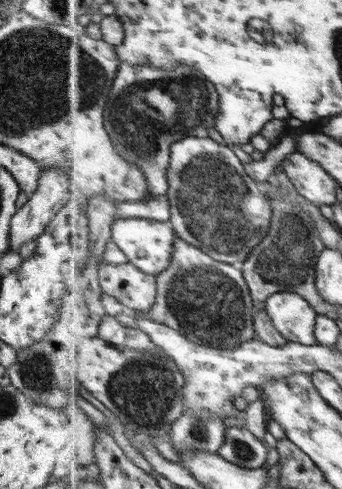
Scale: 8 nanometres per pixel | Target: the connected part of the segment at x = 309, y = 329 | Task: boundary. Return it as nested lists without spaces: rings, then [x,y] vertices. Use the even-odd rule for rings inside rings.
[[[277,291],[267,301],[267,310],[274,325],[289,342],[318,345],[319,313],[309,298],[300,293]]]

